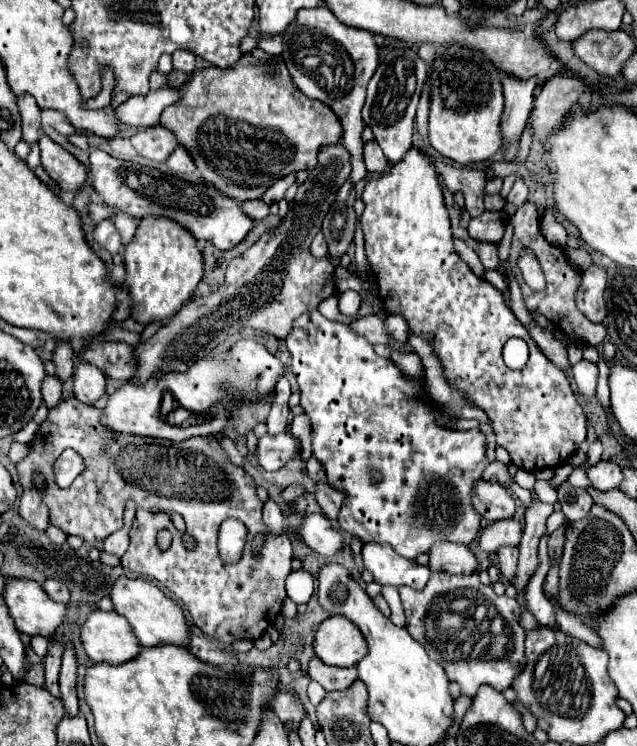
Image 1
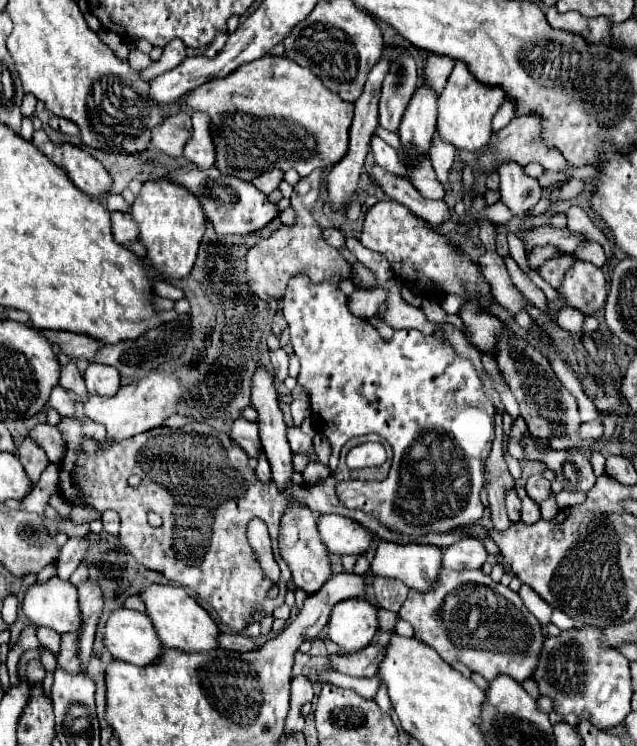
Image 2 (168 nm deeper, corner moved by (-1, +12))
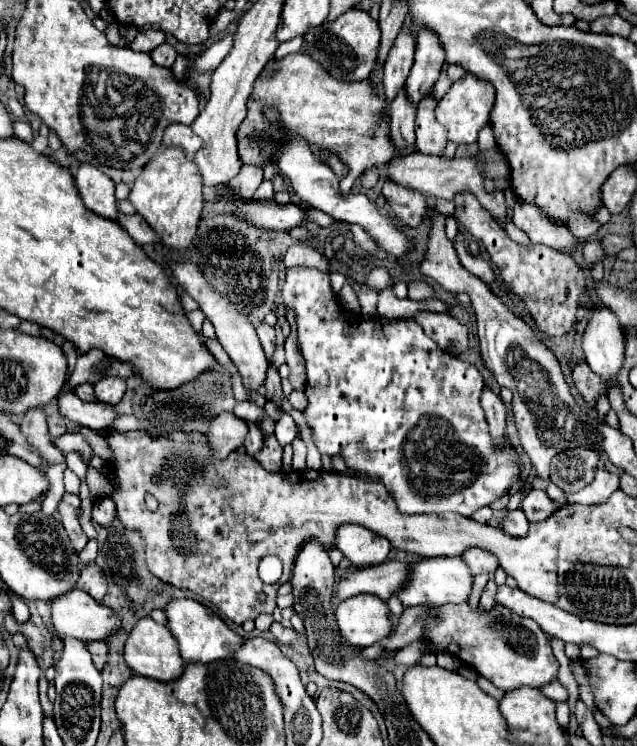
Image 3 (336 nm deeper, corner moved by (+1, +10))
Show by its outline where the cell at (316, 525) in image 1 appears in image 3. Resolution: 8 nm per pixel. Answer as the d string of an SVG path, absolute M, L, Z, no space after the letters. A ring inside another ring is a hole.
M356 524L340 526L334 544L358 568L380 564L390 552L390 544L386 538Z

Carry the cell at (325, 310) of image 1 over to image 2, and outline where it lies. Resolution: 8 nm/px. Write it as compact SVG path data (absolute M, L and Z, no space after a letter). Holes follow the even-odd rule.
M380 288L374 290L354 290L348 296L348 308L354 316L370 320L378 312L378 304L384 300L384 292Z

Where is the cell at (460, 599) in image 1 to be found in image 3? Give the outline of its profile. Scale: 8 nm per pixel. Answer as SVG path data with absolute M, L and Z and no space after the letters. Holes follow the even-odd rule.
M468 602L428 608L424 638L436 652L448 652L462 664L476 668L500 690L520 686L540 688L558 674L558 660L552 654L546 634L530 618L520 618L500 604L486 612L478 610L478 606L470 608Z

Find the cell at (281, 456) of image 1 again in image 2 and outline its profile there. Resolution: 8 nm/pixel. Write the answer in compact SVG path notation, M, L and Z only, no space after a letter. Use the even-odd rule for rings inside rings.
M238 416L230 426L230 436L248 456L256 458L260 454L260 436L256 422L248 422L246 418Z

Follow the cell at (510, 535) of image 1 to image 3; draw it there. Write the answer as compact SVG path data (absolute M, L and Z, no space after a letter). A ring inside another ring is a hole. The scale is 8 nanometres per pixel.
M532 488L532 490L528 490L528 494L522 500L522 510L524 510L528 522L542 522L544 518L548 518L554 512L554 506L544 490Z

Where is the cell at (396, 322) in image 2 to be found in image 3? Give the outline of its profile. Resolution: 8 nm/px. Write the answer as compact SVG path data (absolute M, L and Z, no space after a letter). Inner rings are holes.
M420 310L412 316L412 320L420 324L424 334L428 334L428 338L438 342L444 352L458 356L460 352L468 350L468 330L450 314Z

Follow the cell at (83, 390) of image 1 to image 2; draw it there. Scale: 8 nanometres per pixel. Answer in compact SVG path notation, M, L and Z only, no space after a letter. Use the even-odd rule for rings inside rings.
M90 362L84 374L88 392L94 396L114 396L120 390L120 372L110 366Z

